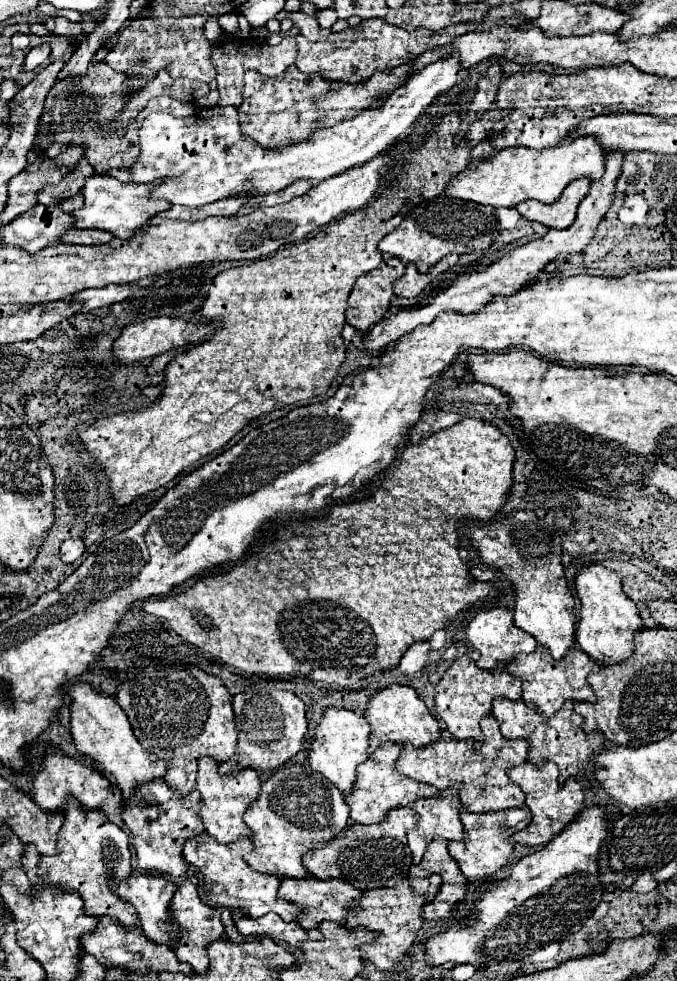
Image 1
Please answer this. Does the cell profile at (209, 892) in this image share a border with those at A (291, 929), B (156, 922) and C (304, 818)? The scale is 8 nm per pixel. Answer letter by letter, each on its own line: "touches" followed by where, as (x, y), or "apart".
A: touches (264, 915)
B: apart
C: touches (256, 869)

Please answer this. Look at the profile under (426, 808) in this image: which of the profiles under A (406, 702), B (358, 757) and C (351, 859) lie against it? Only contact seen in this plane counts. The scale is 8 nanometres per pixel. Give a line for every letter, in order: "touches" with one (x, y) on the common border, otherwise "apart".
A: apart
B: apart
C: touches (411, 830)

